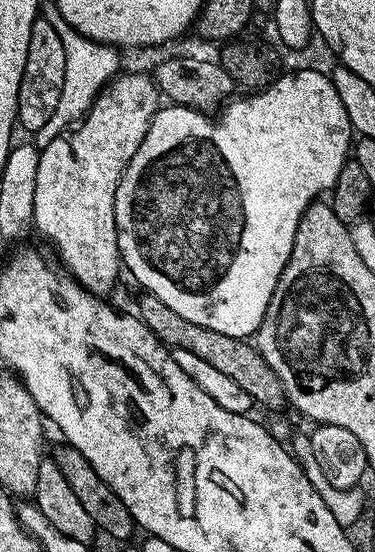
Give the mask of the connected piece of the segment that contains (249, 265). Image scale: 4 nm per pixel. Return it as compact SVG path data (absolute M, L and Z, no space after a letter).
M300 69L296 74L285 72L268 88L253 92L251 95L240 96L244 97L237 96L229 100L219 110L220 121L215 121L214 118L208 117L212 115L193 109L190 105L168 103L157 108L144 141L138 147L134 159L130 159L118 183L114 211L120 260L123 268L127 272L129 269L133 279L144 288L145 294L162 299L166 307L173 309L177 315L182 315L182 319L198 323L198 327L210 327L210 331L222 331L222 335L248 339L260 328L266 315L266 307L270 303L274 287L290 259L290 251L294 247L294 235L298 231L302 215L313 201L333 188L344 162L349 160L350 150L354 145L354 130L350 123L350 115L346 115L346 107L342 107L342 99L338 99L338 91L334 91L334 83L327 72L319 73L316 69Z

